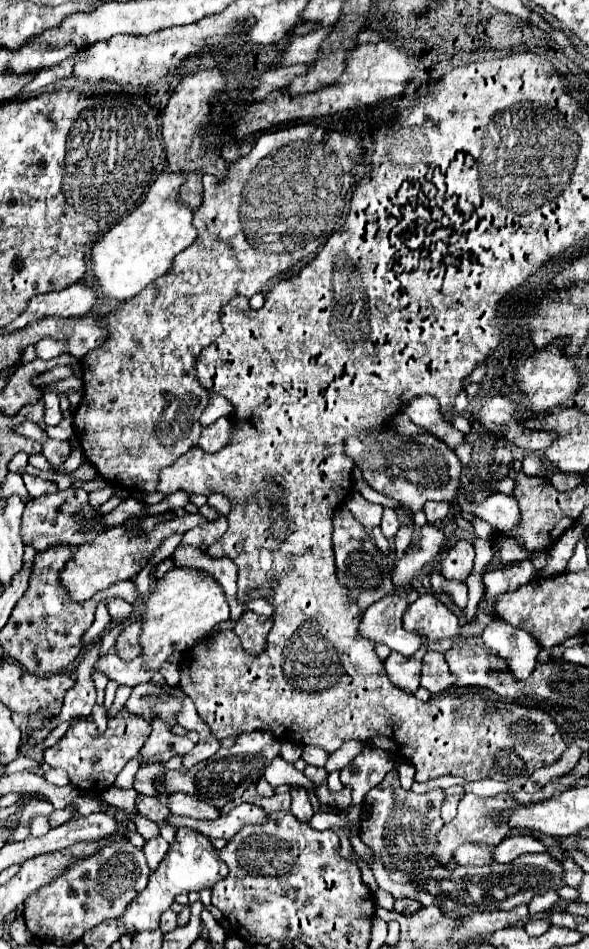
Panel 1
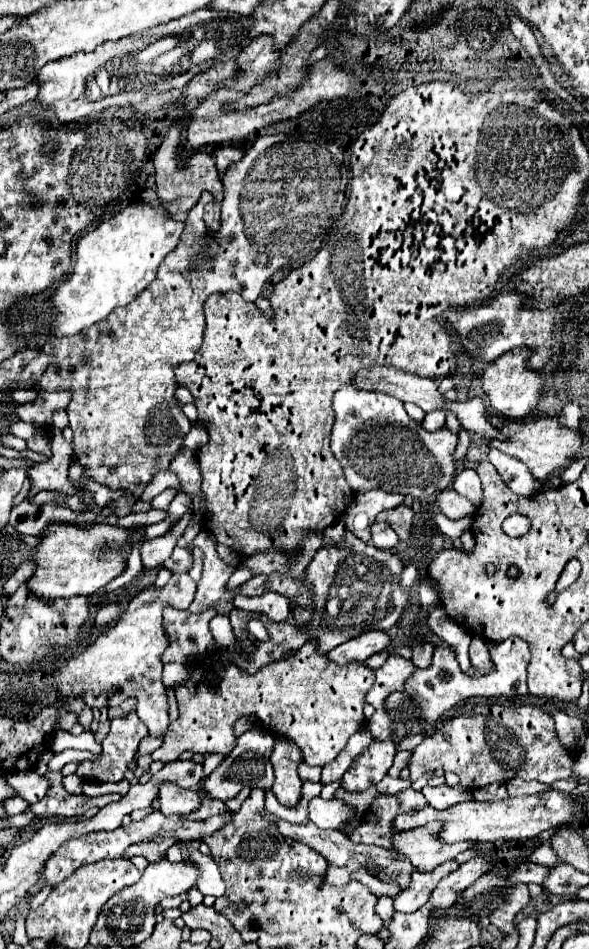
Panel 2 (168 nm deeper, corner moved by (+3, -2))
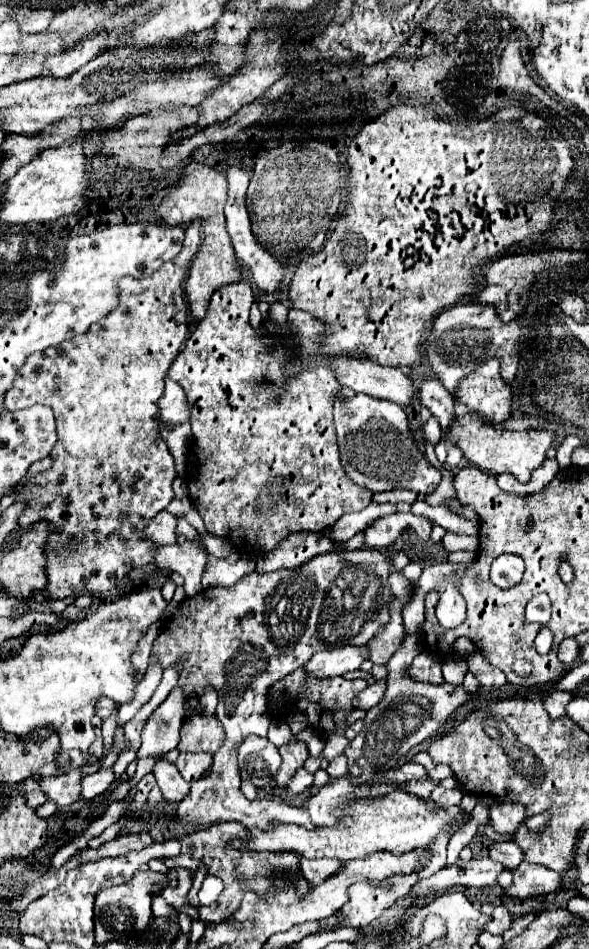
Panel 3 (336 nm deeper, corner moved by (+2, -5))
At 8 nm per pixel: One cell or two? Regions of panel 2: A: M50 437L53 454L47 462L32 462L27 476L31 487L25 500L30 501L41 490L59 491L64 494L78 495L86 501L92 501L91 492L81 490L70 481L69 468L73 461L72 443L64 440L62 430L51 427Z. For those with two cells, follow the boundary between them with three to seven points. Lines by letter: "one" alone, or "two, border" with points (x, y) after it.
A: one

